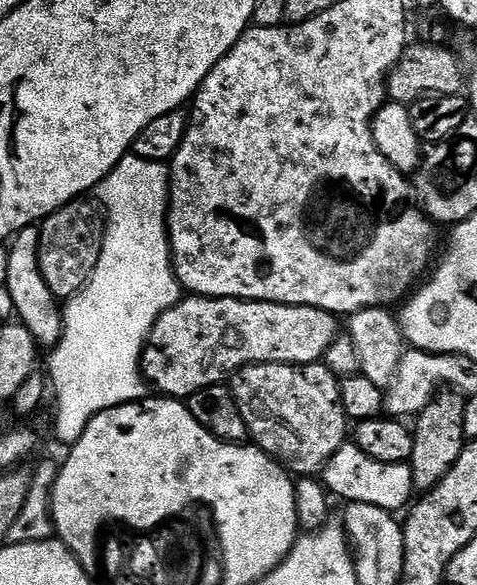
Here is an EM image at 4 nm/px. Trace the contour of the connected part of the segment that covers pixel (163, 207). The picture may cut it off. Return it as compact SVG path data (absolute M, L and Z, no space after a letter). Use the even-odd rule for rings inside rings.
M134 153L126 154L95 190L96 200L106 218L103 251L85 288L68 298L62 310L61 341L48 354L47 377L52 392L57 393L55 435L64 447L72 447L82 438L87 424L96 414L144 400L148 394L149 387L141 371L141 357L149 333L157 320L183 297L173 270L173 253L169 250L170 196L168 166L159 161L145 160Z

